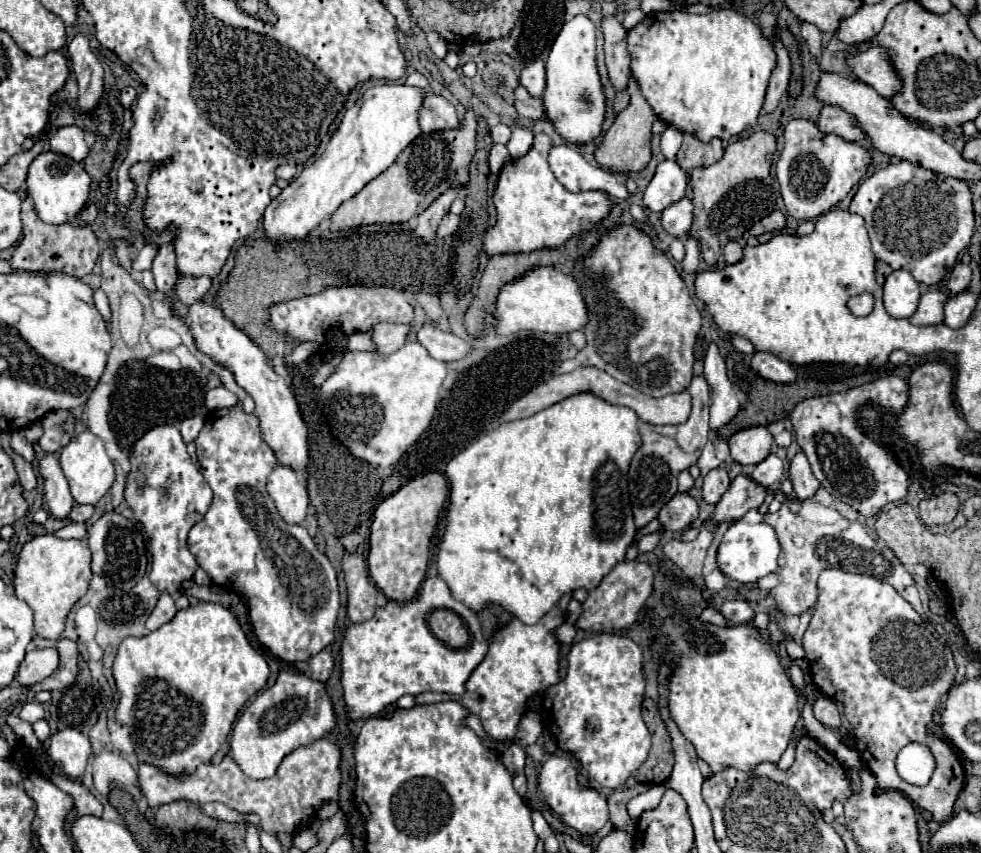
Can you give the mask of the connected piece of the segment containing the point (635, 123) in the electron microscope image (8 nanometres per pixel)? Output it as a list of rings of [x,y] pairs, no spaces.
[[[630,79],[628,95],[630,95],[630,105],[614,119],[612,127],[604,133],[602,143],[594,151],[594,157],[596,157],[598,165],[604,167],[610,173],[638,173],[650,161],[650,139],[652,139],[650,127],[654,123],[654,111],[646,103],[646,99],[640,93],[634,79]]]

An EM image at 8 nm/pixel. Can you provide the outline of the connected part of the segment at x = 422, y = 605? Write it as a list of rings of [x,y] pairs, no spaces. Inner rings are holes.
[[[440,577],[426,579],[414,601],[388,601],[384,609],[376,609],[370,621],[356,623],[346,629],[342,641],[342,687],[344,701],[348,705],[348,717],[372,717],[392,701],[396,703],[402,695],[420,695],[426,691],[462,695],[466,691],[466,679],[484,659],[486,651],[488,643],[482,635],[476,613],[470,611],[462,601],[454,599],[448,585]],[[434,609],[450,609],[460,617],[468,617],[468,647],[452,649],[432,635],[426,615]]]

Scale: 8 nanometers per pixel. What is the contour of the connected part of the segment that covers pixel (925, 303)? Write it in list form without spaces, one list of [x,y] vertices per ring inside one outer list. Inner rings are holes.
[[[928,289],[920,297],[916,313],[910,317],[912,325],[938,325],[944,321],[944,303],[948,295],[940,289]]]

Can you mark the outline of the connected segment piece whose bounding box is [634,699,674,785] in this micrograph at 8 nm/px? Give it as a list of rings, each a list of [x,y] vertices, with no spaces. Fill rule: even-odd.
[[[646,699],[642,703],[642,717],[652,735],[652,749],[646,763],[634,773],[634,777],[638,783],[658,785],[658,783],[664,783],[672,773],[672,765],[674,765],[672,739],[668,735],[660,709],[652,699]]]

